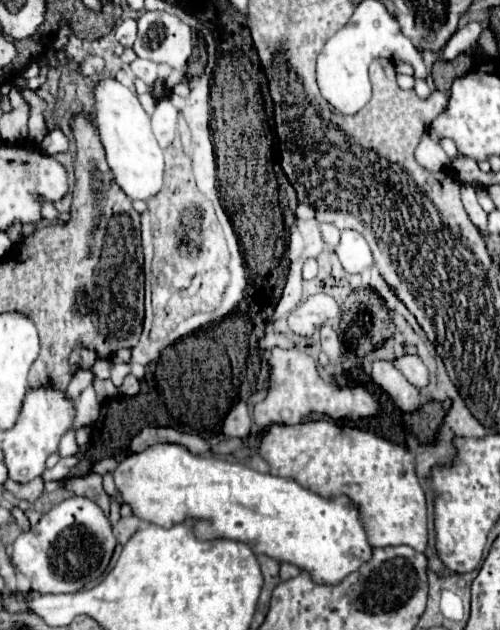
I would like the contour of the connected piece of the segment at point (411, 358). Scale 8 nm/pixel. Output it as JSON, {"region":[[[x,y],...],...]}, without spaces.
{"region":[[[402,355],[402,357],[396,357],[392,361],[392,365],[408,379],[408,383],[412,383],[418,391],[422,391],[424,387],[428,387],[430,383],[430,373],[428,373],[428,367],[426,363],[422,361],[422,357],[418,355]]]}

